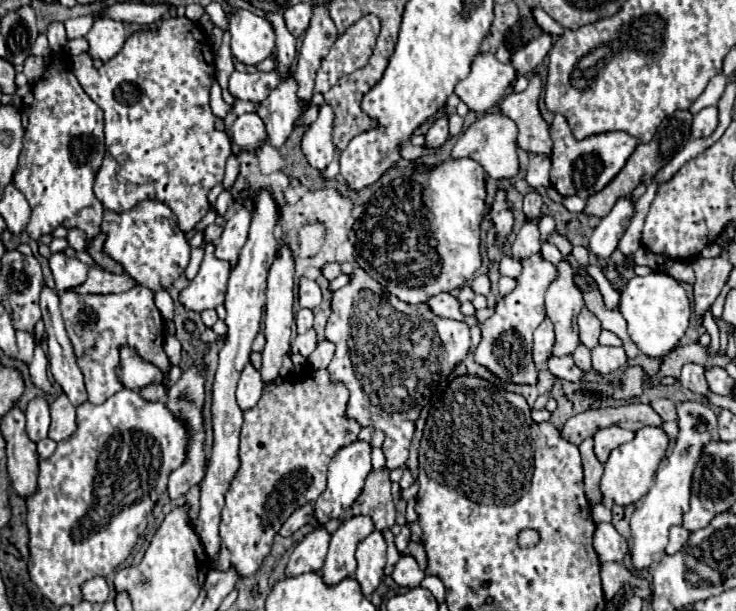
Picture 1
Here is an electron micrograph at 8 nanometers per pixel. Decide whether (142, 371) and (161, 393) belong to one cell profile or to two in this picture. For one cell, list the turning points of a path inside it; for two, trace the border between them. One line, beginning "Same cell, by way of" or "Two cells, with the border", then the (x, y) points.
Two cells, with the border (138, 392), (142, 390), (143, 387), (150, 386), (151, 383), (161, 382), (166, 384)

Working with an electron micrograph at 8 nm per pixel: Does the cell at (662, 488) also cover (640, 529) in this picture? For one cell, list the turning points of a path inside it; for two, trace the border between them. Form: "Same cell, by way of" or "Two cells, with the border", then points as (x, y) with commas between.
Same cell, by way of (655, 512)

